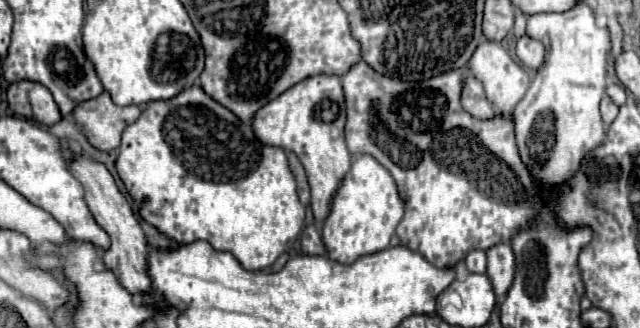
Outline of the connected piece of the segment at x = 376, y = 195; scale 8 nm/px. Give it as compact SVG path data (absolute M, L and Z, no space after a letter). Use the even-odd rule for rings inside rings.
M358 156L352 162L350 172L344 176L342 186L332 202L332 212L324 222L322 240L330 260L340 264L352 264L360 256L380 252L388 248L390 238L404 214L404 202L398 194L398 186L392 174L378 164L372 156Z

